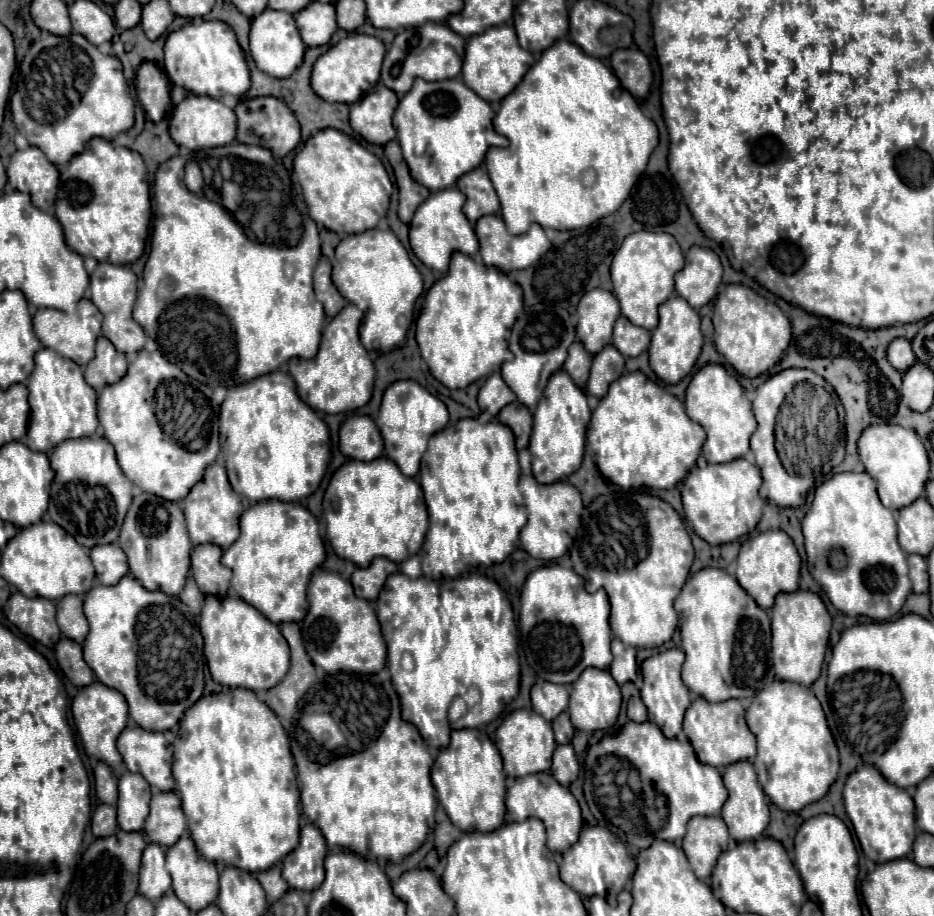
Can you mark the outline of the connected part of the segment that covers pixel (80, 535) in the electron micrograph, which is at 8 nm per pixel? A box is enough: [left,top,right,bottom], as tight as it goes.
[48,436,132,548]

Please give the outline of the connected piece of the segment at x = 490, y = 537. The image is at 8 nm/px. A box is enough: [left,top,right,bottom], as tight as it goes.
[418,418,526,578]

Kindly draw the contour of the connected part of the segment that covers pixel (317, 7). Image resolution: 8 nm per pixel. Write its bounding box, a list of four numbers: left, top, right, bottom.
[296,2,336,46]

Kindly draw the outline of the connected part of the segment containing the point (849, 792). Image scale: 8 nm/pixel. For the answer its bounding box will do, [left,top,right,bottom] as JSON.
[842,764,916,864]

